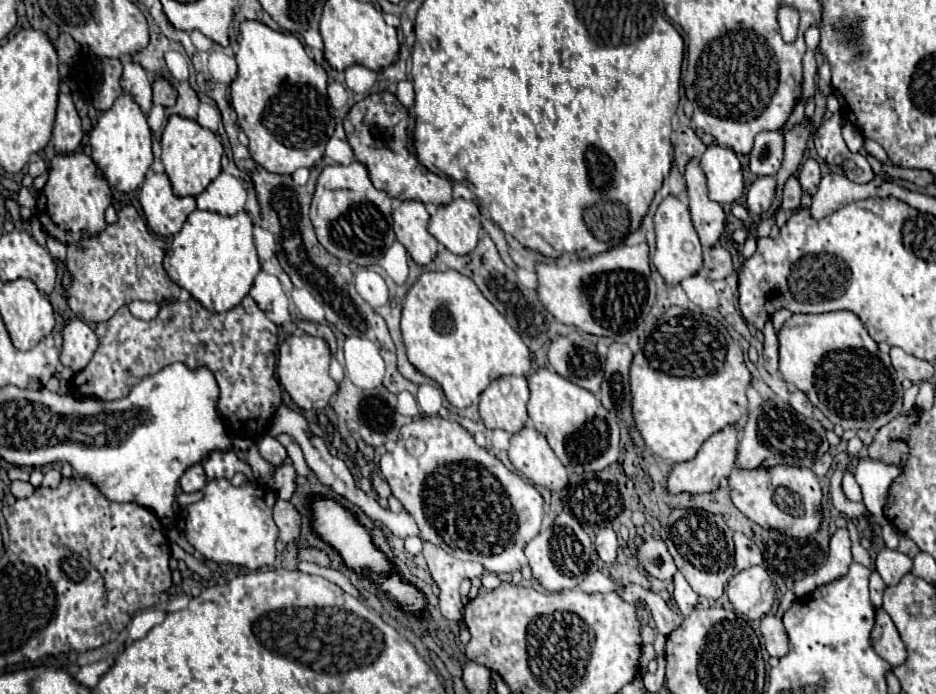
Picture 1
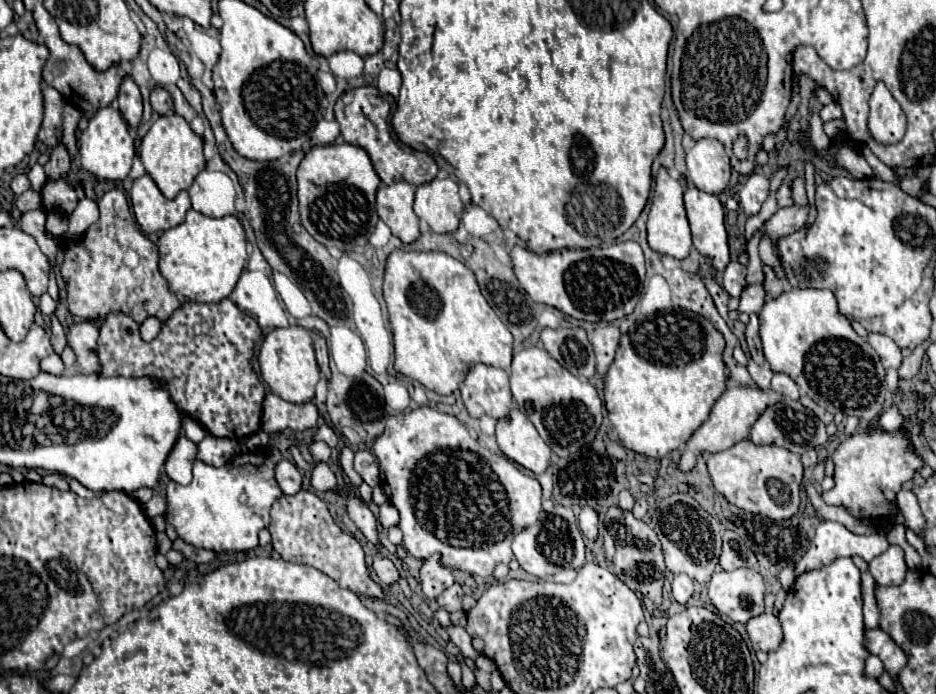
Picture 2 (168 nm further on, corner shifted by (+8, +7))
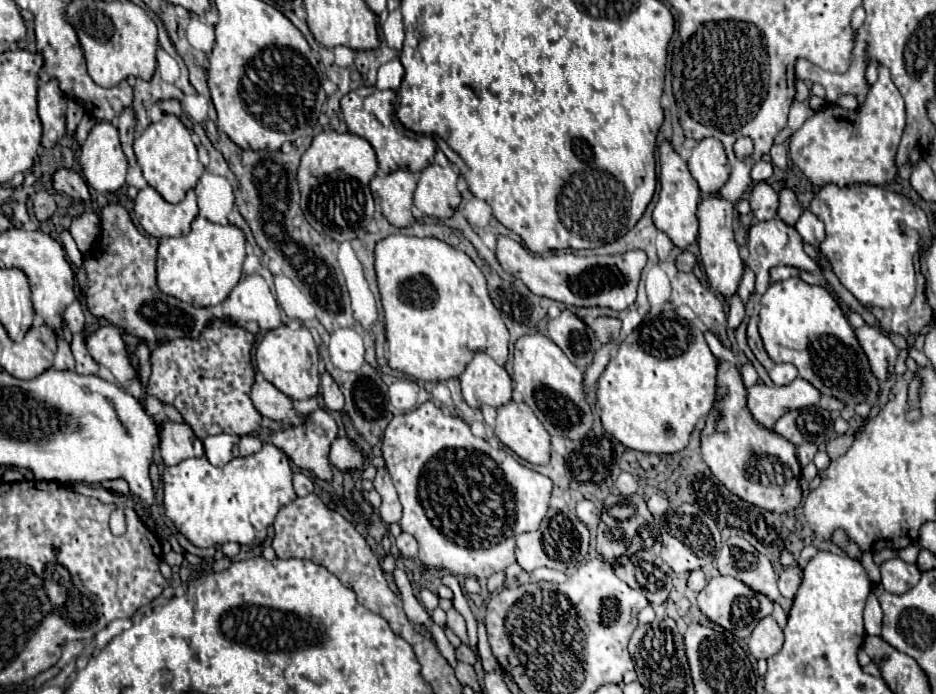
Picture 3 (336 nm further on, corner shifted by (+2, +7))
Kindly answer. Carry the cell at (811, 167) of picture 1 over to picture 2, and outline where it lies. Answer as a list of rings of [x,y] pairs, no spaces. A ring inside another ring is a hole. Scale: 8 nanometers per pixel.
[[[797,178],[793,180],[793,200],[797,206],[807,206],[807,194],[805,194],[805,180]]]

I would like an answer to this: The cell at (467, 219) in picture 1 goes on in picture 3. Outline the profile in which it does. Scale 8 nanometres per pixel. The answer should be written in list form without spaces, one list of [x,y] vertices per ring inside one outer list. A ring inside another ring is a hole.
[[[427,166],[417,180],[415,206],[431,218],[451,218],[461,202],[461,192],[457,190],[459,172],[453,166]]]

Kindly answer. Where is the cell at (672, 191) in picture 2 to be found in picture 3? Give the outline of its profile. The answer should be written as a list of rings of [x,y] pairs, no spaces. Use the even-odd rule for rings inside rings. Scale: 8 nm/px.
[[[663,142],[659,150],[661,150],[661,174],[659,174],[661,190],[659,190],[659,202],[657,202],[655,210],[653,210],[653,222],[655,222],[657,230],[665,232],[679,250],[687,250],[697,240],[697,216],[695,216],[695,210],[697,210],[699,200],[701,200],[701,192],[699,192],[699,186],[695,186],[687,164],[673,150],[671,142]]]

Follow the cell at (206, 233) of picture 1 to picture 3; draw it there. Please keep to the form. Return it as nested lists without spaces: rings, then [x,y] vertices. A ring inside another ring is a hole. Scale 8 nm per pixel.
[[[197,216],[191,232],[179,238],[161,238],[157,256],[157,286],[161,292],[193,306],[215,306],[229,296],[243,274],[245,232],[235,224],[213,224]]]

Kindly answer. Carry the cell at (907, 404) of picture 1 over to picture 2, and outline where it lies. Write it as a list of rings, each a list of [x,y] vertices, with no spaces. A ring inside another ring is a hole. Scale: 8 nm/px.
[[[891,406],[890,408],[887,408],[881,415],[879,416],[880,424],[887,430],[888,432],[891,432],[895,430],[895,427],[901,427],[904,418],[899,414],[897,406]]]

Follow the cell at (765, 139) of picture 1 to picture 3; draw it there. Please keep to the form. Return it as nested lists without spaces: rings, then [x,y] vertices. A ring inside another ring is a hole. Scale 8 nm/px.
[[[757,162],[755,164],[755,170],[751,170],[751,178],[755,182],[769,180],[771,176],[773,176],[773,164],[769,164],[769,162]]]

